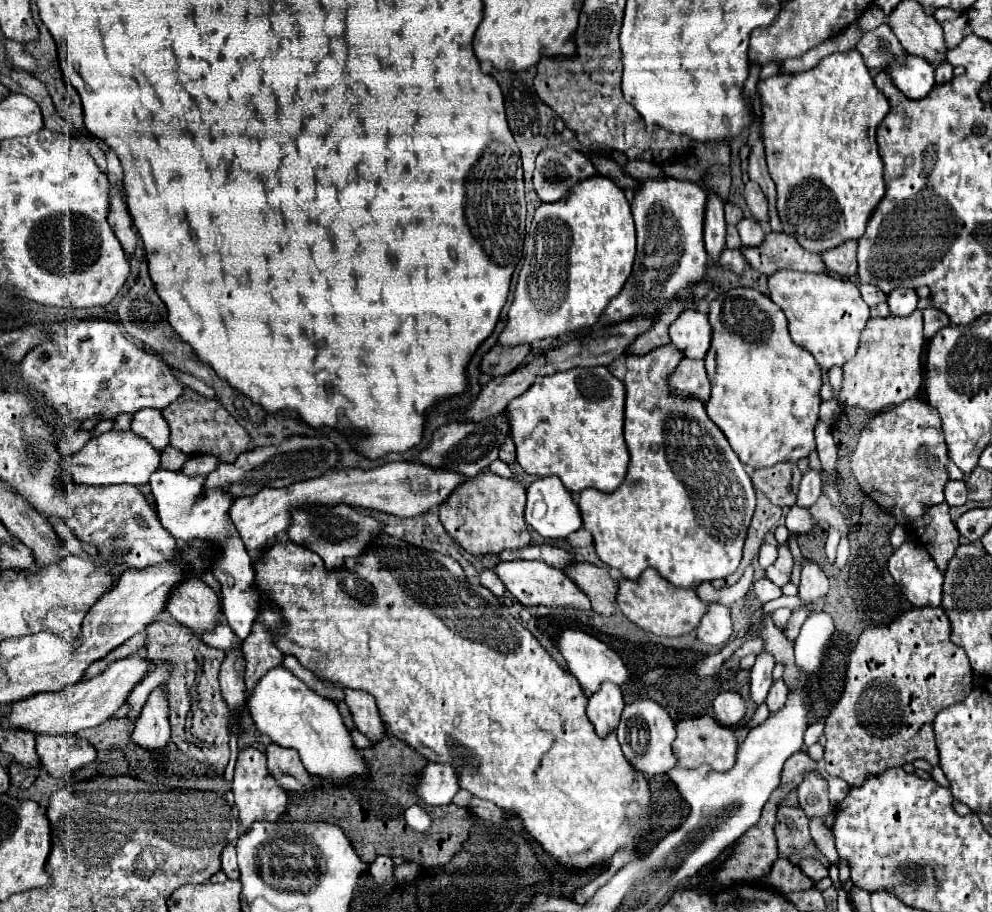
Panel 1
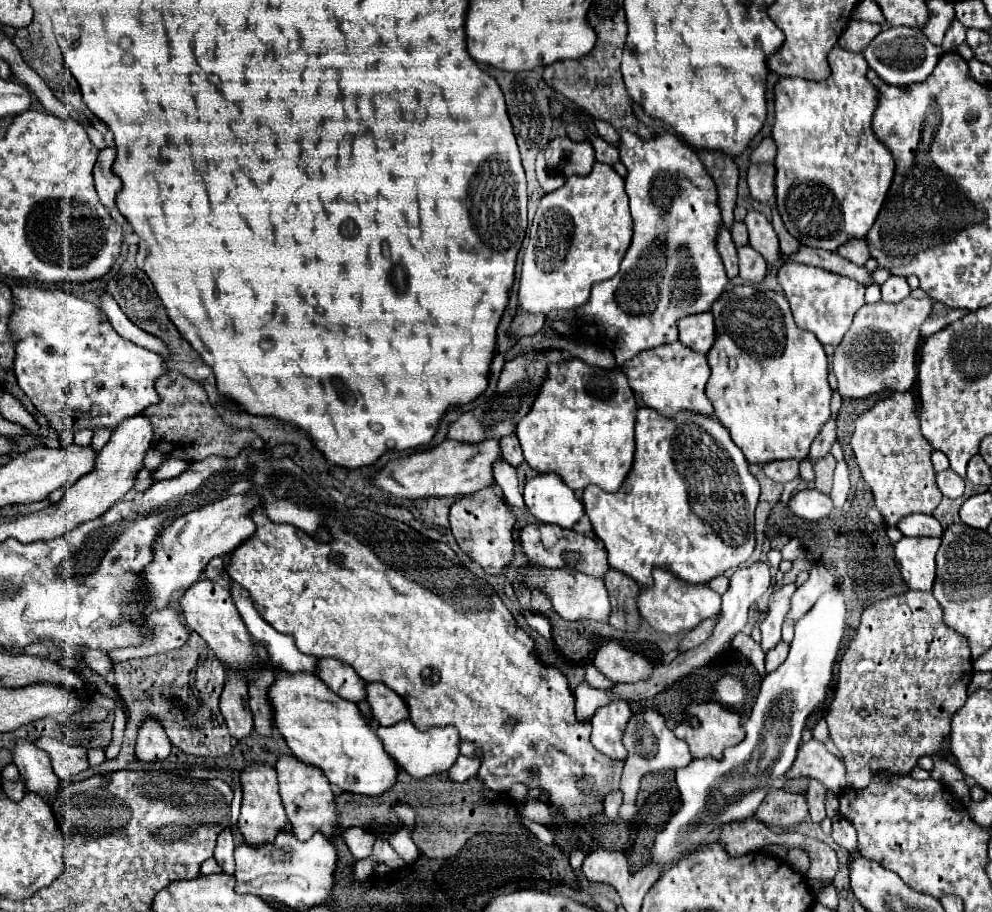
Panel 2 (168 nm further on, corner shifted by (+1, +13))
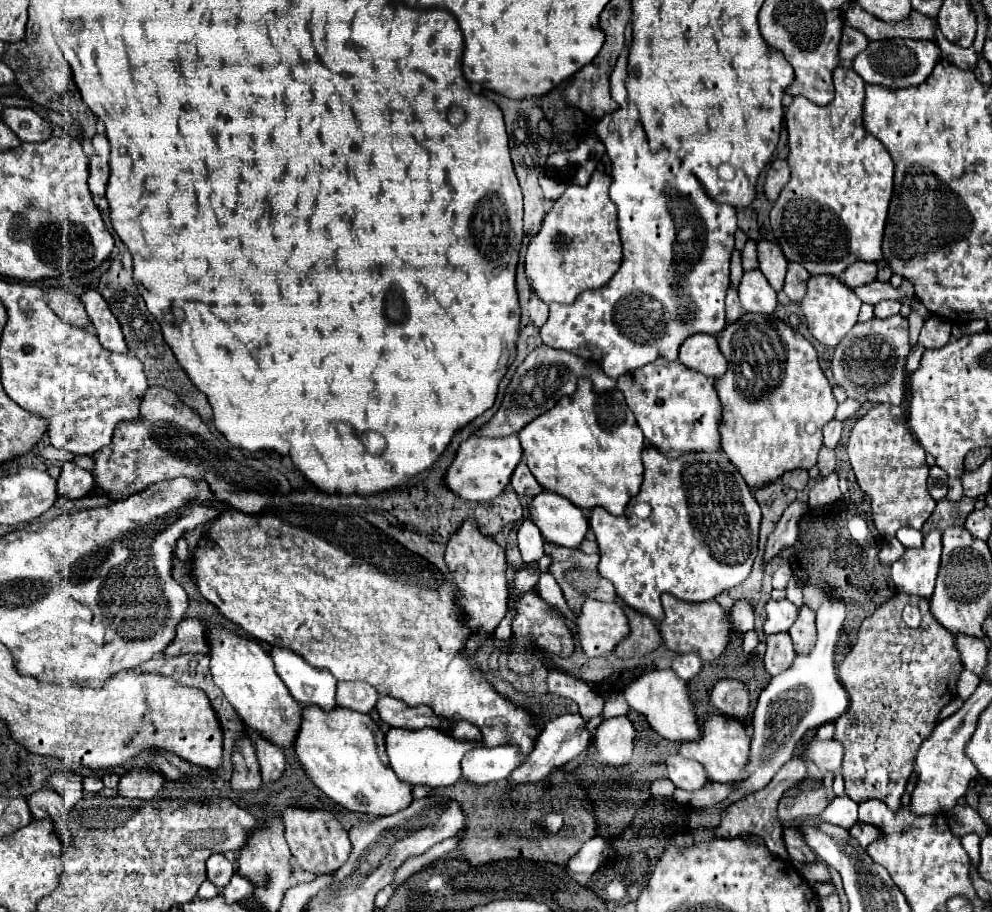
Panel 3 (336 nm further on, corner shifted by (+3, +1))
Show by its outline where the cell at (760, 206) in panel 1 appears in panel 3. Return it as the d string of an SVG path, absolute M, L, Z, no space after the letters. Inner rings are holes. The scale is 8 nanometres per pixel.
M774 159L766 173L766 179L764 179L764 197L770 203L774 203L778 199L778 193L782 191L788 177L790 177L790 171L788 171L786 159Z

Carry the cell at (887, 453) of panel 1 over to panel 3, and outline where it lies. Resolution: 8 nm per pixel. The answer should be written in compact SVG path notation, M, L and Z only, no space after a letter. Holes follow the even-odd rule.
M874 405L858 419L850 433L848 457L860 489L872 499L872 521L880 535L894 537L900 527L922 529L936 501L928 493L926 453L910 433L902 407Z

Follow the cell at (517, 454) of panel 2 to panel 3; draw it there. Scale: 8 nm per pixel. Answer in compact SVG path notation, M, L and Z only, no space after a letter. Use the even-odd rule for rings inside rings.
M522 459L522 463L518 463L518 467L514 469L514 475L512 475L512 479L510 479L510 485L514 487L514 491L516 491L518 495L534 497L534 495L542 493L542 485L534 479L534 475L530 473L528 465L524 463L524 459Z

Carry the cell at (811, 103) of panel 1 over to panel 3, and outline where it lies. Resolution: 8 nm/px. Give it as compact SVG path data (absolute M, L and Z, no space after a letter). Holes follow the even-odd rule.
M846 67L834 69L836 97L826 105L814 105L806 97L794 97L784 119L788 131L788 167L790 179L780 191L778 201L770 211L770 227L776 233L776 241L782 247L788 261L802 263L808 273L840 275L856 259L880 261L882 259L882 233L886 213L892 197L894 161L884 145L864 131L862 125L862 101L864 101L864 79Z

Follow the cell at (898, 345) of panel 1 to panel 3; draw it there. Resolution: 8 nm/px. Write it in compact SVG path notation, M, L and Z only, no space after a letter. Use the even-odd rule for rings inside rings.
M902 315L886 319L870 319L858 323L852 331L838 343L832 357L834 381L846 391L848 399L858 403L894 403L900 405L906 389L906 359L910 353L908 321Z

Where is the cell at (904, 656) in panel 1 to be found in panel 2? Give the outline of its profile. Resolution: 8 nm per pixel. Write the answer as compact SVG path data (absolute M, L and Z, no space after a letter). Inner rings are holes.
M908 591L904 595L904 601L900 601L898 597L888 597L884 601L876 601L874 605L866 607L864 613L862 613L862 621L860 621L860 627L856 631L856 637L850 641L844 657L840 659L838 663L838 689L836 689L836 695L832 699L832 711L828 709L828 715L826 715L826 721L828 721L828 729L830 729L830 737L834 741L834 745L840 749L842 757L844 757L844 765L846 765L846 781L848 781L848 787L852 789L862 789L866 787L872 777L880 771L880 773L888 773L888 775L908 775L914 767L916 767L916 761L924 755L934 755L938 753L940 745L942 745L942 739L950 733L950 719L952 715L960 709L960 705L966 703L968 699L968 693L966 693L966 687L972 679L972 661L970 661L970 647L968 647L968 641L966 637L962 637L958 631L950 629L944 621L942 621L942 611L940 611L940 605L936 603L934 595L932 593L924 593L924 591Z

